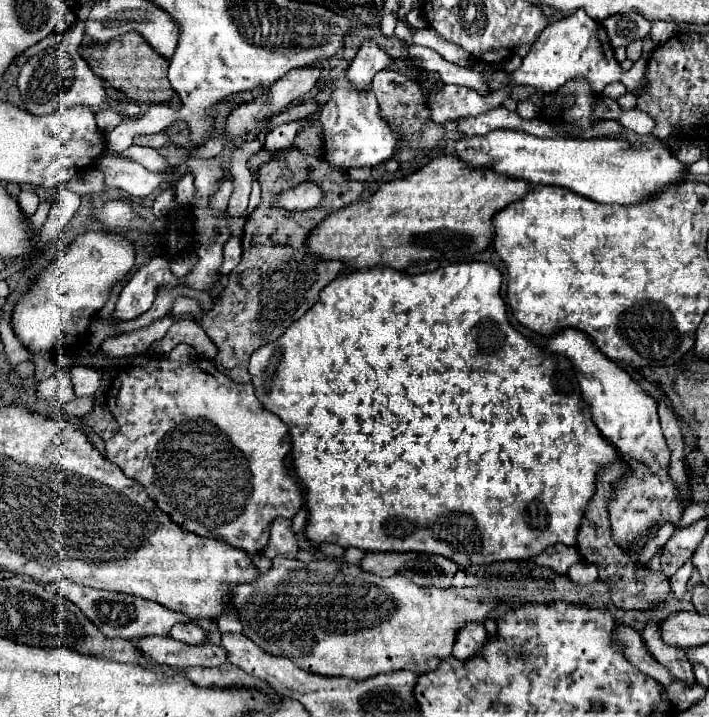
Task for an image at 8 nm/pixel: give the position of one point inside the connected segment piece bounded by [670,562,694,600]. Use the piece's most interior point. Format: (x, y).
(678, 582)

